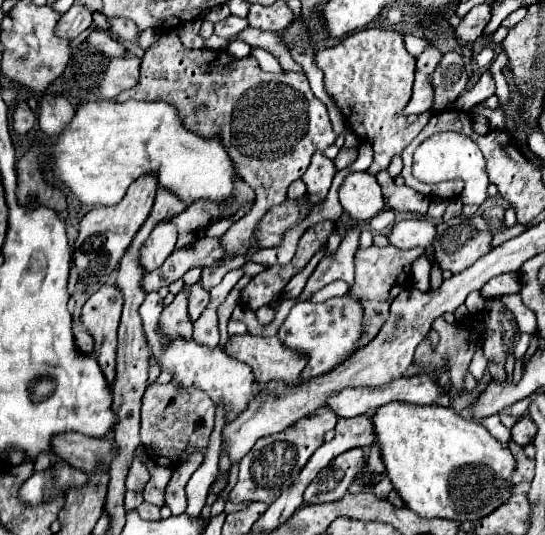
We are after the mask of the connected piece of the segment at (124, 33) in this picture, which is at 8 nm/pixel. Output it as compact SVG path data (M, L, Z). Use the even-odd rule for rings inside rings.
M109 17L109 21L111 21L109 31L113 35L119 35L125 41L137 41L137 31L139 29L137 29L137 25L133 25L133 21L121 21L119 17Z

